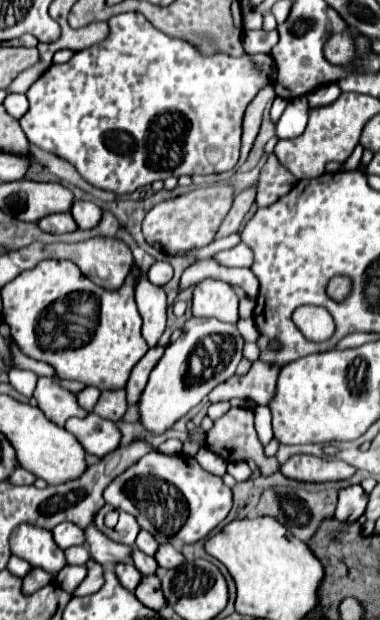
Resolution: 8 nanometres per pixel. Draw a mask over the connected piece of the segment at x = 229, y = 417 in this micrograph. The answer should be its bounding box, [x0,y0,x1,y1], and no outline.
[206,407,280,477]

